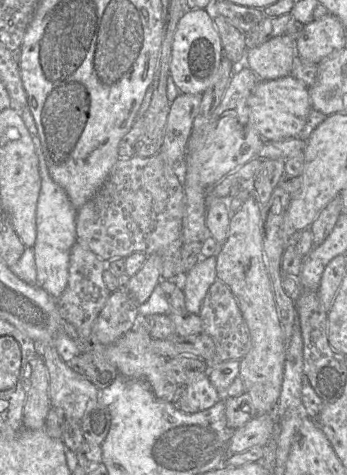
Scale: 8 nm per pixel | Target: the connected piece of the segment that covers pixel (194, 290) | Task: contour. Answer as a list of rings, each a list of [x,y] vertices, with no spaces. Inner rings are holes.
[[[216,256],[201,258],[184,276],[185,308],[199,314],[207,291],[217,279]]]

